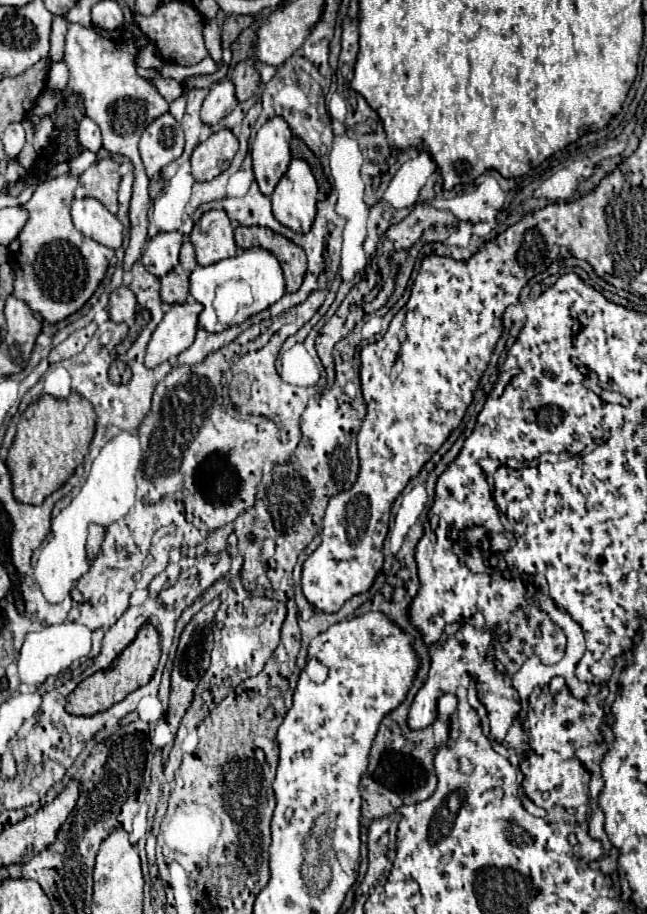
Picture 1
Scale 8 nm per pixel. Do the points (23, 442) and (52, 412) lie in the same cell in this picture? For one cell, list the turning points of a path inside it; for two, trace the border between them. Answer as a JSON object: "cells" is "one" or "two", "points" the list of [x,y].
{"cells":"one","points":[[24,442]]}

